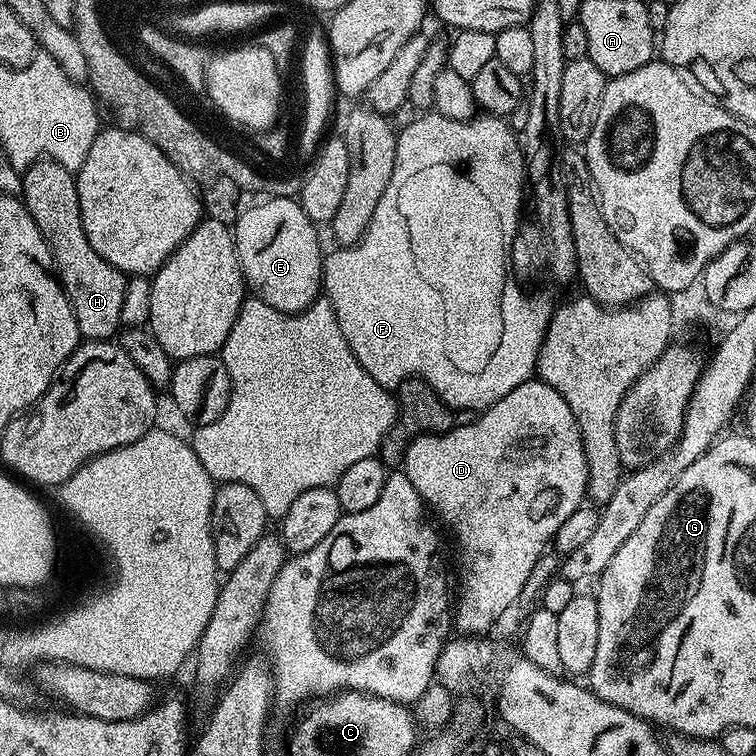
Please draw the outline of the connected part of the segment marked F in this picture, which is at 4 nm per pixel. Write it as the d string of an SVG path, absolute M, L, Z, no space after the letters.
M435 110L427 114L417 115L414 122L399 129L396 138L396 157L394 158L394 174L390 174L390 182L386 190L382 190L382 199L374 210L374 218L370 218L370 226L366 234L355 246L340 246L323 257L322 260L322 292L332 303L334 314L338 314L338 326L342 326L342 335L350 342L350 350L354 350L354 358L362 362L366 374L374 378L389 390L399 388L405 378L419 376L442 398L442 402L453 410L461 408L477 408L483 410L494 402L506 398L510 390L522 386L533 379L536 363L542 342L538 336L541 332L530 332L530 346L526 346L526 354L520 354L516 360L510 358L512 364L486 364L486 358L498 346L498 288L500 288L500 254L502 250L510 250L504 245L506 234L518 234L520 228L520 203L524 200L524 184L526 188L526 169L524 166L524 149L517 133L507 119L499 116L481 115L471 120L451 120L440 116Z

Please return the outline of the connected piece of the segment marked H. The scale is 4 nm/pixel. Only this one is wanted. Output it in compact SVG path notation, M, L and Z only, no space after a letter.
M38 160L23 173L22 199L52 251L55 271L74 310L81 337L85 341L112 340L122 328L122 298L128 280L125 273L110 266L110 262L90 246L90 238L86 238L82 226L75 175L54 160Z

